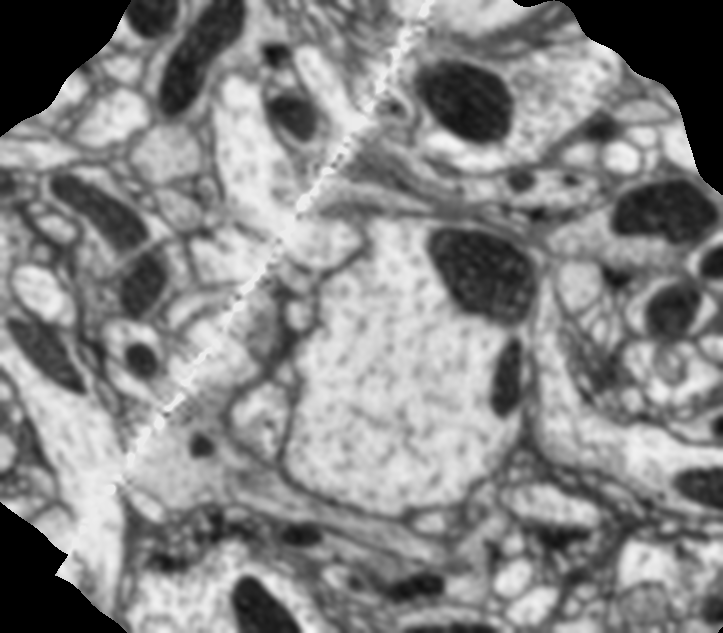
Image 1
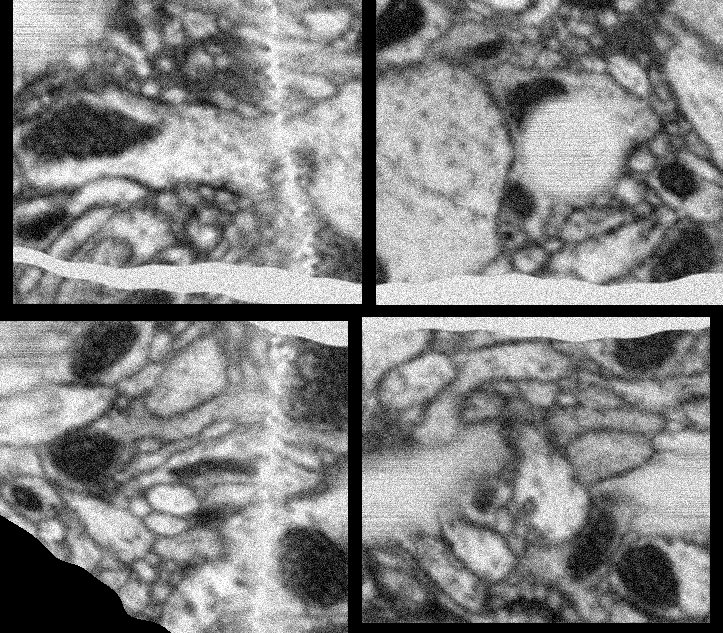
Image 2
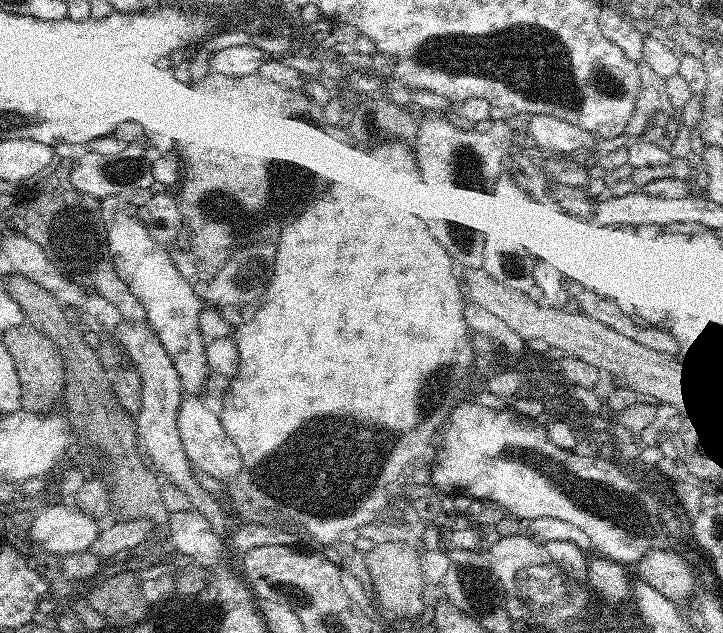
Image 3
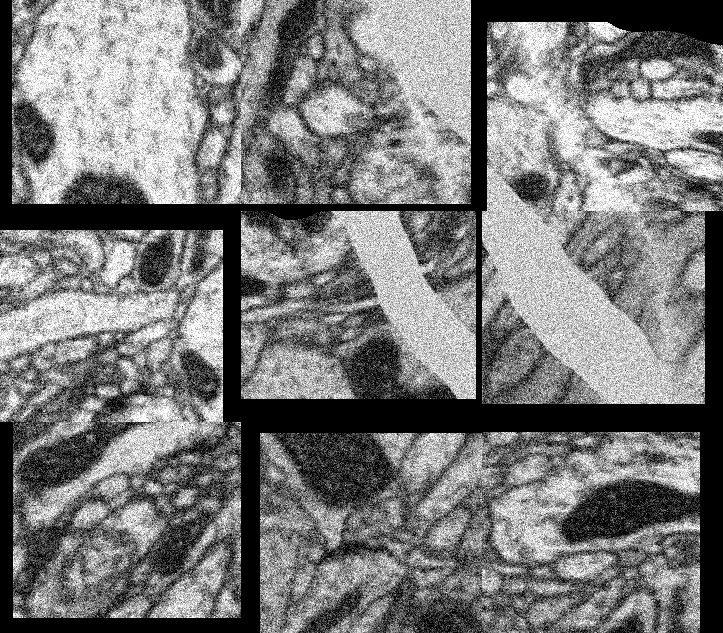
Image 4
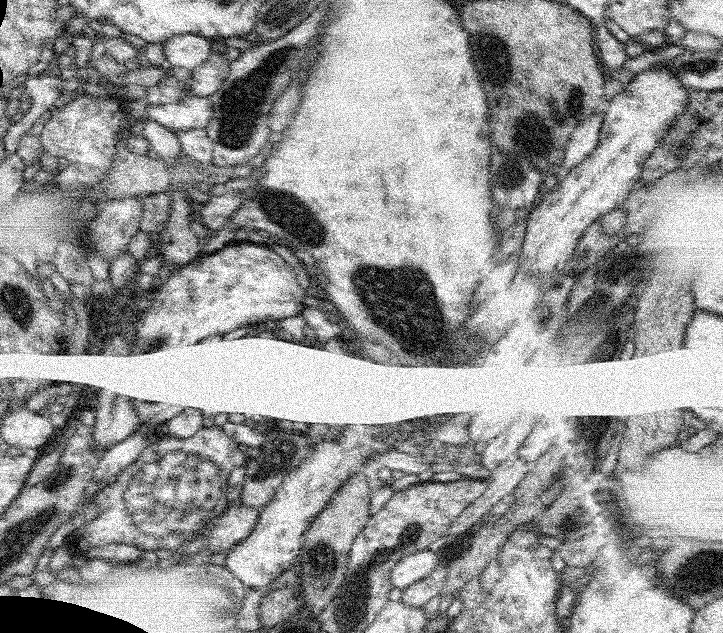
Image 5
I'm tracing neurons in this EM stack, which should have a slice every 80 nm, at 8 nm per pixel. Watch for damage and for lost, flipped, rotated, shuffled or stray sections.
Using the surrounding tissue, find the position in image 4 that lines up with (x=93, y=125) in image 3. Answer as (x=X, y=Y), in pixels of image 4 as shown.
(x=619, y=133)

